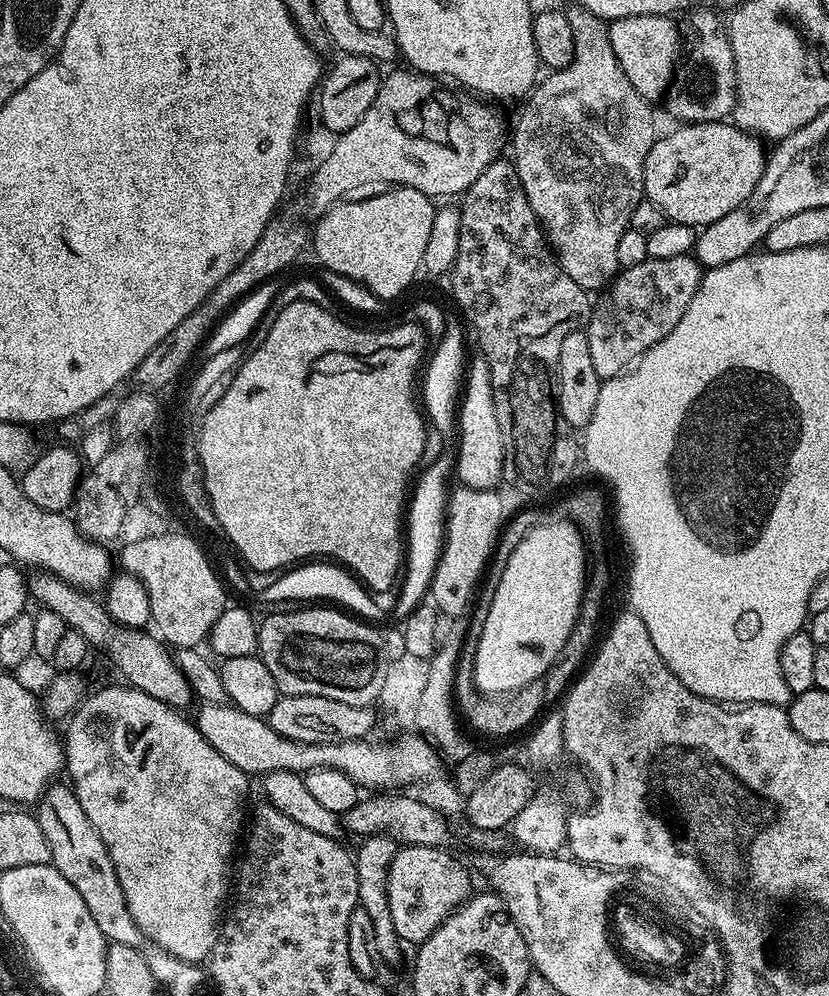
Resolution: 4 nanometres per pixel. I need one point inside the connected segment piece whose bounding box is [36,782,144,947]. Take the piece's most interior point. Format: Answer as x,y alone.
78,853

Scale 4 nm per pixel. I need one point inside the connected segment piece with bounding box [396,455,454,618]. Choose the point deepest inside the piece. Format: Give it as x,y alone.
425,526

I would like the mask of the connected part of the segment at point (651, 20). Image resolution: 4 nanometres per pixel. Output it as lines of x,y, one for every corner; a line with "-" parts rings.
646,14
618,18
608,25
610,46
614,46
614,54
626,78
630,78
630,86
650,102
656,102
659,96
661,99
667,93
674,69
682,56
682,36
680,40
680,32
672,20
675,19
671,15

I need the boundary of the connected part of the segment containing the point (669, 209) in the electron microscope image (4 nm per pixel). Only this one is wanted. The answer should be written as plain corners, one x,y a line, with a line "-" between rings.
731,122
681,123
673,132
665,136
663,133
650,146
650,154
646,154
644,159
644,195
658,206
658,210
662,210
665,221
697,230
705,228
730,214
734,206
742,206
742,202
754,194
754,186
758,186
758,178
762,178
766,163
766,148
764,152
763,146
761,137
744,132

